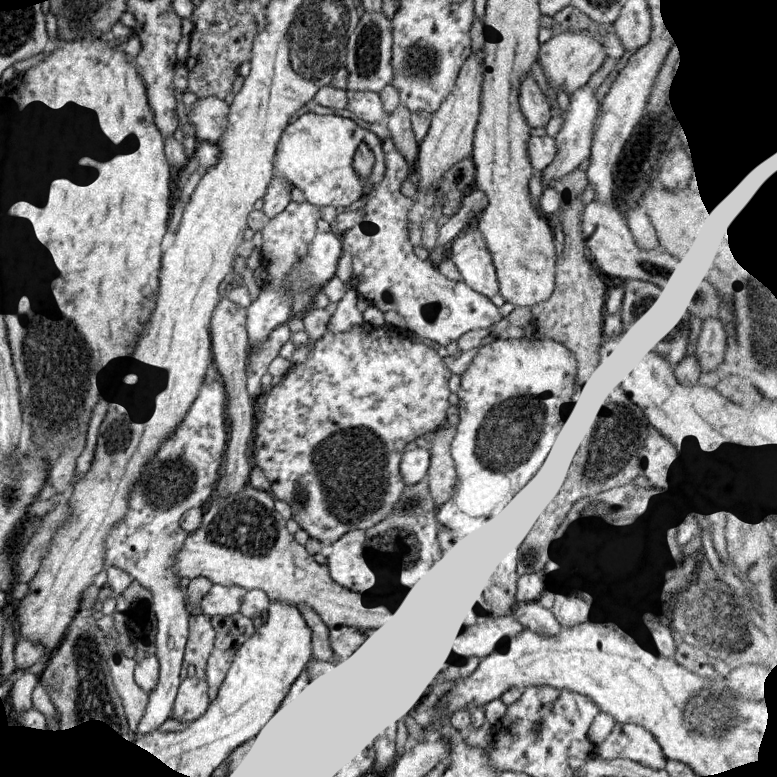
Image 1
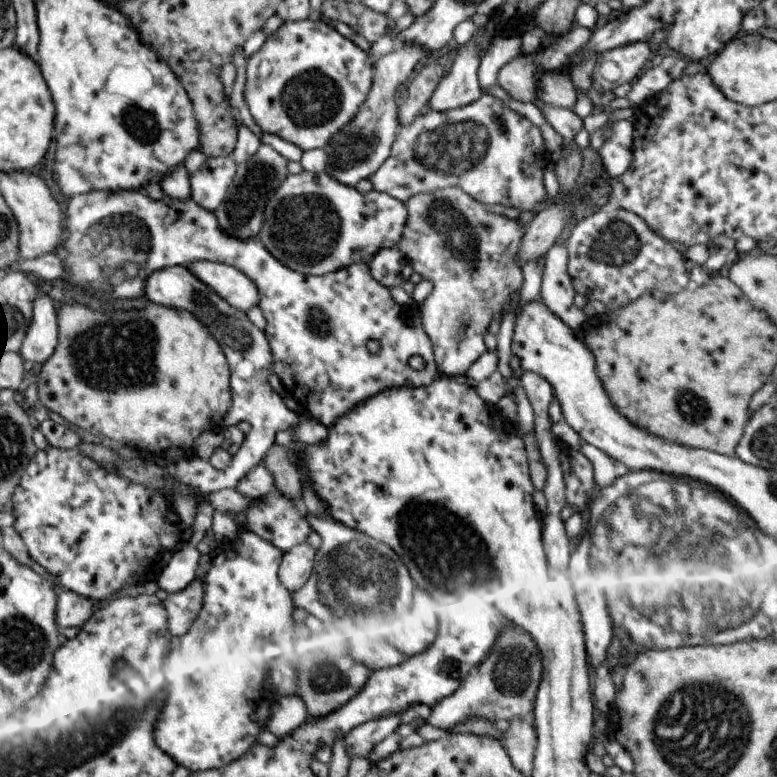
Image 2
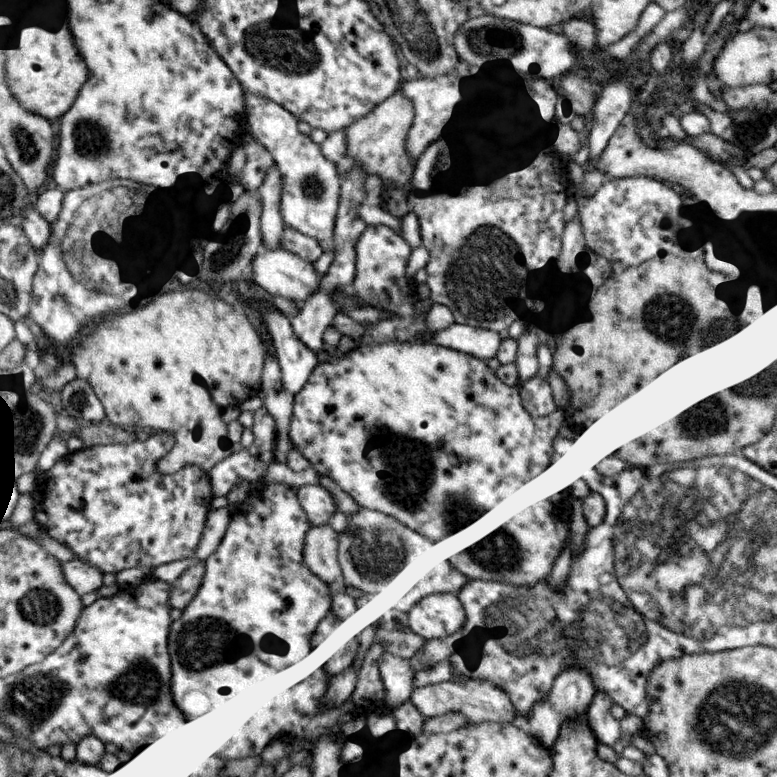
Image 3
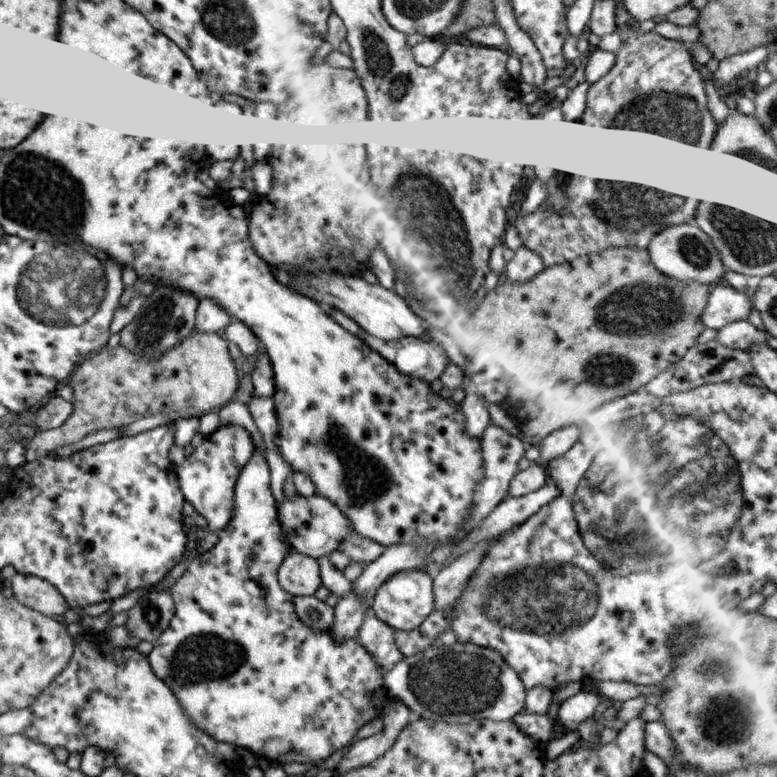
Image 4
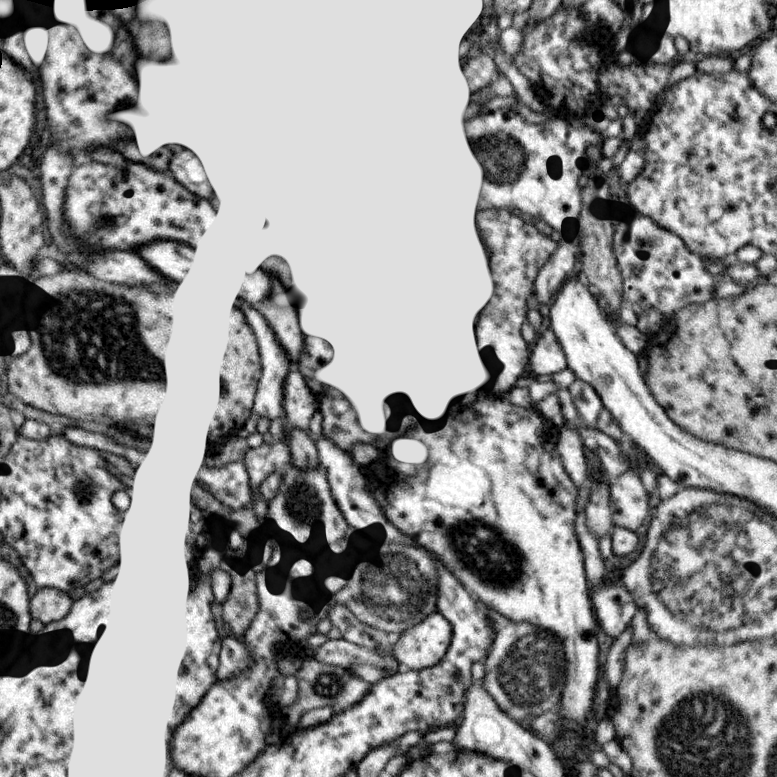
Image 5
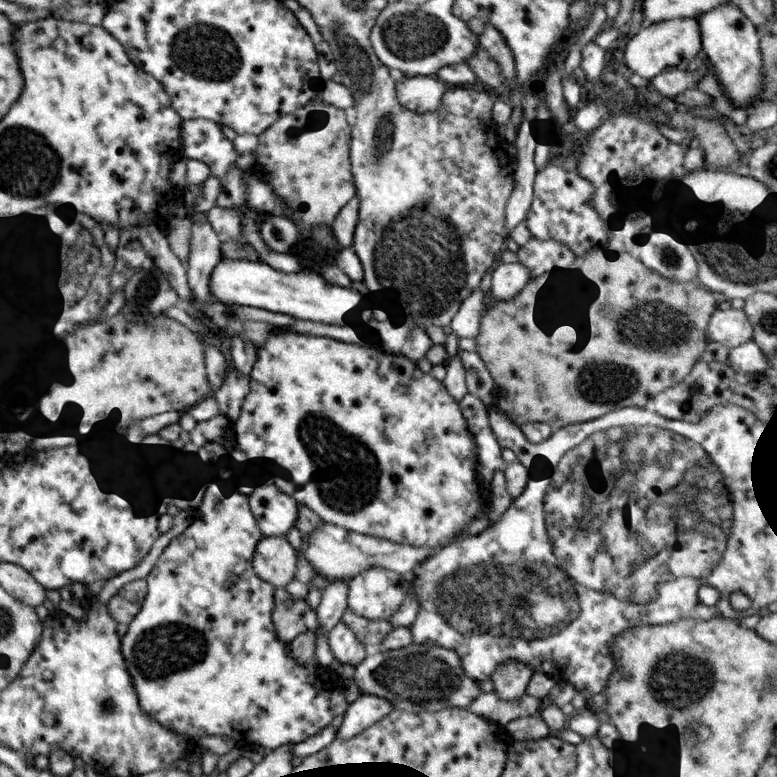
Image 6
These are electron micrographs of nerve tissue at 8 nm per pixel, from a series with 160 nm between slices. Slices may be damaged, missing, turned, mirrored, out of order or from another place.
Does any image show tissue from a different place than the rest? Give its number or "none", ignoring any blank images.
1

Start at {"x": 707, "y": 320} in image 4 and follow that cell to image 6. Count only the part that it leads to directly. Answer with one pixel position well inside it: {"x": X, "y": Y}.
{"x": 731, "y": 328}

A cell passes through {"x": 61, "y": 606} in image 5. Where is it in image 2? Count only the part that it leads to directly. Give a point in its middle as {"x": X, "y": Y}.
{"x": 74, "y": 611}

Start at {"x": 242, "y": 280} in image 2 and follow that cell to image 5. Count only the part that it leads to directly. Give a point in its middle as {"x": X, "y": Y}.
{"x": 184, "y": 265}

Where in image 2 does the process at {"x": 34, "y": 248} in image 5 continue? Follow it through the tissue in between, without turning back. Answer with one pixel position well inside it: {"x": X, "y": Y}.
{"x": 38, "y": 214}

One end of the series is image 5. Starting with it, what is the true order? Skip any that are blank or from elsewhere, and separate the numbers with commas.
5, 2, 3, 6, 4

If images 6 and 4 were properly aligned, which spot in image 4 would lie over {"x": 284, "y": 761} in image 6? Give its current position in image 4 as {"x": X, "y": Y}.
{"x": 317, "y": 772}

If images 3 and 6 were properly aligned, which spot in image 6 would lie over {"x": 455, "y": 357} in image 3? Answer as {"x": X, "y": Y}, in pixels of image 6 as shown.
{"x": 395, "y": 353}

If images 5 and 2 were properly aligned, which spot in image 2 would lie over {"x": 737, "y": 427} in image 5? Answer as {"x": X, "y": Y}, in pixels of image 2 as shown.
{"x": 689, "y": 421}

